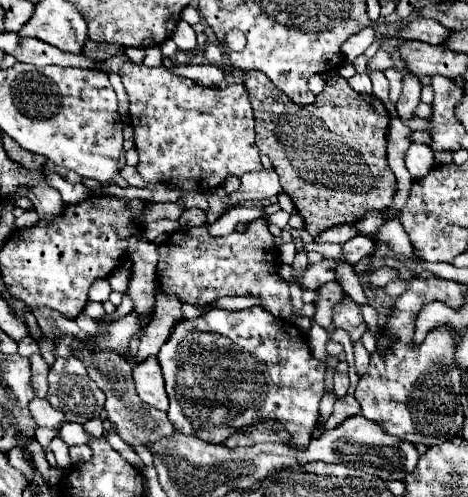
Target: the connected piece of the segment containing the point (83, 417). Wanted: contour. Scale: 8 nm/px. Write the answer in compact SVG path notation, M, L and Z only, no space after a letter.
M57 358L55 364L49 368L49 394L47 400L53 408L65 414L65 422L77 422L85 424L91 418L99 418L105 404L105 394L99 386L89 378L83 362L79 358Z

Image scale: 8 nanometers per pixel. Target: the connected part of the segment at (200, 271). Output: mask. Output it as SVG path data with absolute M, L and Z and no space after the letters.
M263 218L249 222L243 232L227 236L211 236L205 222L197 228L181 228L159 244L157 278L167 296L177 296L199 310L209 310L223 296L257 296L267 312L277 312L277 318L289 320L293 312L289 288L277 274L279 264L275 260L279 260L279 250Z

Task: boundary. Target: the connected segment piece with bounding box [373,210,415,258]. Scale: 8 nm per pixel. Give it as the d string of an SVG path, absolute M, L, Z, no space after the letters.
M391 210L391 216L387 218L387 222L383 224L383 228L373 236L375 240L383 240L389 244L389 248L397 254L397 256L407 256L407 258L415 258L413 254L413 246L401 226L401 212L399 210Z

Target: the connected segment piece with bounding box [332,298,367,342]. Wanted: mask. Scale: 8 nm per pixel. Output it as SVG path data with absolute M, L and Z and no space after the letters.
M347 298L345 302L341 302L341 304L335 306L332 325L336 329L345 328L349 332L349 336L351 336L353 342L357 342L363 336L363 332L367 330L367 324L363 322L357 304L351 302L351 298Z

